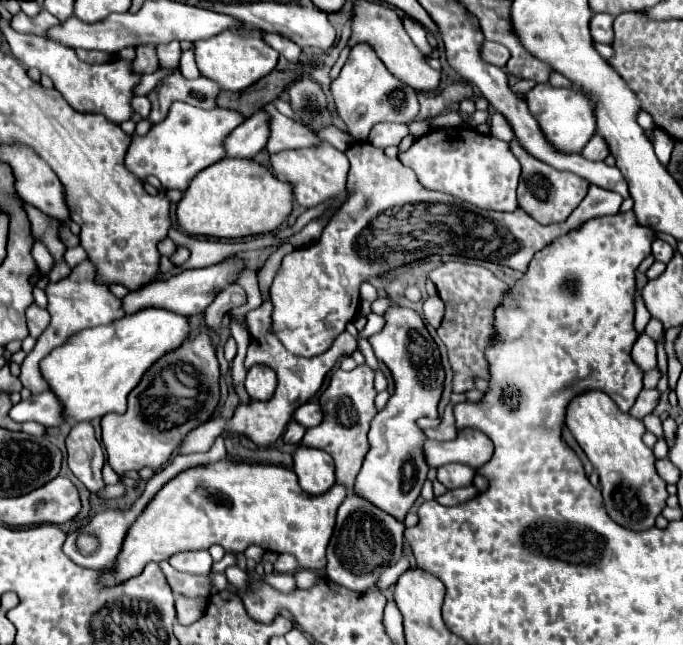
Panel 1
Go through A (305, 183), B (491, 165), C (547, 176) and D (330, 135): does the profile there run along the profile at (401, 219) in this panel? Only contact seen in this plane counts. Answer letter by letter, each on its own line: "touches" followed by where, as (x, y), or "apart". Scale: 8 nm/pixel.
A: touches (347, 171)
B: touches (449, 193)
C: touches (556, 222)
D: touches (348, 146)

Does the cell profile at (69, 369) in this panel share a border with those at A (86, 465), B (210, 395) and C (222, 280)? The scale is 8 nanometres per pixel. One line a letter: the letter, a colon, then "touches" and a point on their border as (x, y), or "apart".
A: touches (81, 421)
B: touches (142, 376)
C: touches (159, 308)

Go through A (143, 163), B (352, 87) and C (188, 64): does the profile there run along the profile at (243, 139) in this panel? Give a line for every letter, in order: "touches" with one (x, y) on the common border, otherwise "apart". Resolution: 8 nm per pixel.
A: touches (228, 135)
B: apart
C: apart

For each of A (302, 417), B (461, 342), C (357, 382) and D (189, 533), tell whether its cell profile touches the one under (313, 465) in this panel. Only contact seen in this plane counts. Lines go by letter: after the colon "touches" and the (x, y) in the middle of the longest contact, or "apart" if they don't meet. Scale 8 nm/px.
A: apart
B: apart
C: touches (326, 453)
D: touches (307, 491)

